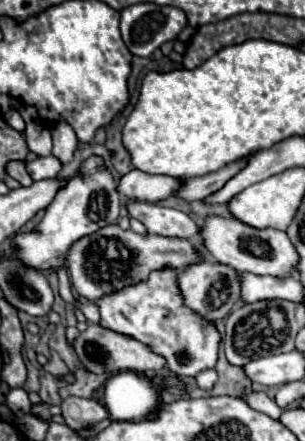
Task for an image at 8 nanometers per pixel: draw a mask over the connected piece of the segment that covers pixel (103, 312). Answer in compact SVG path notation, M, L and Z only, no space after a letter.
M164 266L164 270L152 270L148 282L124 286L124 290L108 294L108 298L98 298L94 304L100 310L100 326L144 342L154 354L164 356L168 370L176 376L196 376L202 370L214 368L218 362L222 336L214 322L200 322L200 318L184 306L178 270L168 270L168 266Z

